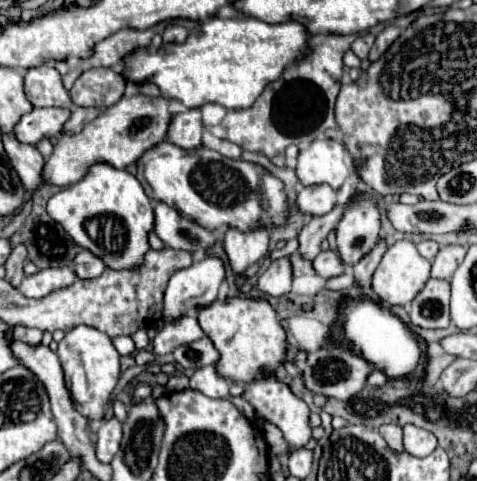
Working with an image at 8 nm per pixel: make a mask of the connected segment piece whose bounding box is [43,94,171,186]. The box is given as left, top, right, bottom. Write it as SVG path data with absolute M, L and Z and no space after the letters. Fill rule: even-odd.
M135 94L131 98L121 98L117 104L105 108L93 122L89 122L79 134L61 136L55 144L51 158L45 162L45 182L57 186L71 186L87 174L87 166L95 166L95 162L107 162L115 168L129 168L137 164L137 160L151 150L153 146L167 140L167 130L171 122L169 100L159 96L151 98L145 94Z

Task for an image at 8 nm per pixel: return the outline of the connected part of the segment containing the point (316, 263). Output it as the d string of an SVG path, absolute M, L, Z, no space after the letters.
M321 252L315 260L313 260L313 270L323 276L323 278L333 278L345 272L345 264L339 260L337 252Z

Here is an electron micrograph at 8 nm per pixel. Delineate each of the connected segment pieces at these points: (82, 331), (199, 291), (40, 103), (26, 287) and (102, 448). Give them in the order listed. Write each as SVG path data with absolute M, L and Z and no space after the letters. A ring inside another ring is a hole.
M75 326L59 342L57 356L61 360L65 384L71 392L75 408L89 420L103 418L109 396L119 380L119 352L115 350L111 338L91 326Z
M207 256L197 264L171 276L163 298L163 322L173 322L189 310L209 306L225 278L225 266L219 258Z
M37 66L25 72L25 94L35 108L71 108L73 102L53 66Z
M67 266L47 268L47 270L39 270L33 276L25 276L23 282L19 284L19 290L27 298L43 298L43 296L47 296L59 288L71 286L75 280L77 280L75 272Z
M113 416L109 418L99 430L97 430L97 458L101 462L111 462L111 458L117 454L119 450L119 442L121 442L123 430L121 430L121 422Z

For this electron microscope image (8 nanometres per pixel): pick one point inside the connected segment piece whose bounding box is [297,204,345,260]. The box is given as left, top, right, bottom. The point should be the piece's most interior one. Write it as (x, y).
(314, 232)

